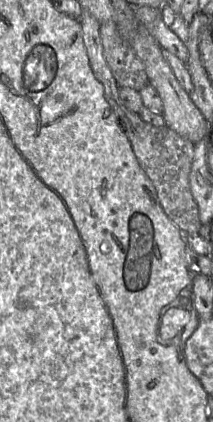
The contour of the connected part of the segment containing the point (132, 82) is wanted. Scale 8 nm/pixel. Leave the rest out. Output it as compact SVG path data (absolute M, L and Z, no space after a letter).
M113 21L100 23L104 58L119 87L140 91L149 84L144 63L118 33Z

